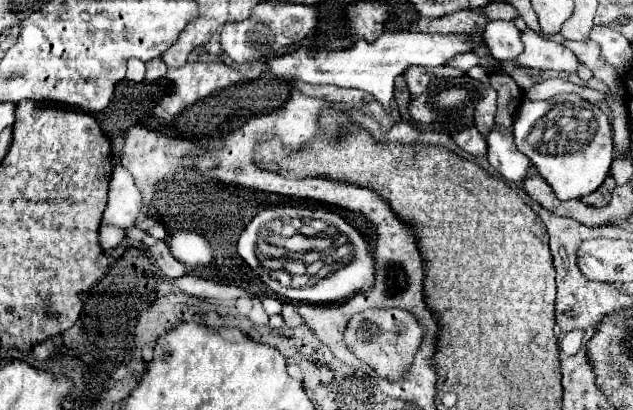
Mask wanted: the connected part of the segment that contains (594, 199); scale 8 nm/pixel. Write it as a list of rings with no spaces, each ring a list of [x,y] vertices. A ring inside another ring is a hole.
[[[608,176],[606,180],[604,180],[604,186],[600,186],[600,190],[594,190],[592,194],[588,194],[588,196],[584,196],[584,198],[580,198],[584,204],[588,204],[588,206],[604,206],[604,204],[608,204],[610,202],[610,196],[612,196],[612,190],[616,188],[616,182]]]

